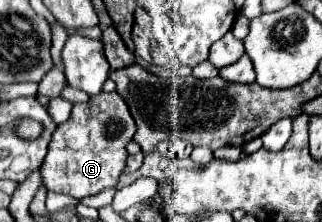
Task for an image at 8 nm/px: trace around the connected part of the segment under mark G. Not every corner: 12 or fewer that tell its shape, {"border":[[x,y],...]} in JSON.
{"border":[[116,91],[76,103],[40,167],[82,199],[116,187],[136,125]]}

